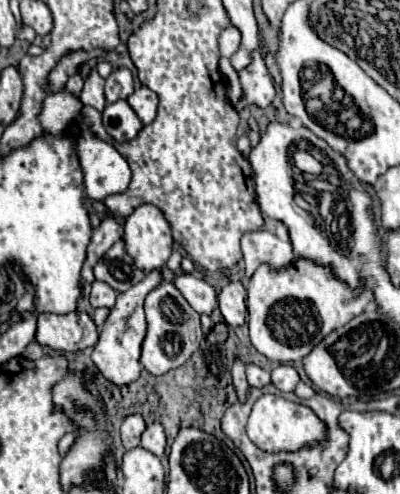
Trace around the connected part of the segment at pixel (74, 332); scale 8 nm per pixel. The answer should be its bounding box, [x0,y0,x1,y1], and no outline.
[36,311,98,351]

